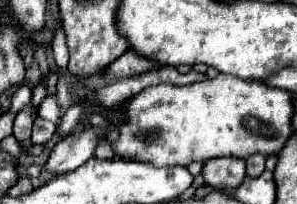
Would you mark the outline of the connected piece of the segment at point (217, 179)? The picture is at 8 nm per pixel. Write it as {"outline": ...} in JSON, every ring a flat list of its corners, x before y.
{"outline":[[218,158,206,160,202,168,202,176,206,184,222,186,222,188,236,188,242,178,246,176,246,164,240,158]]}

